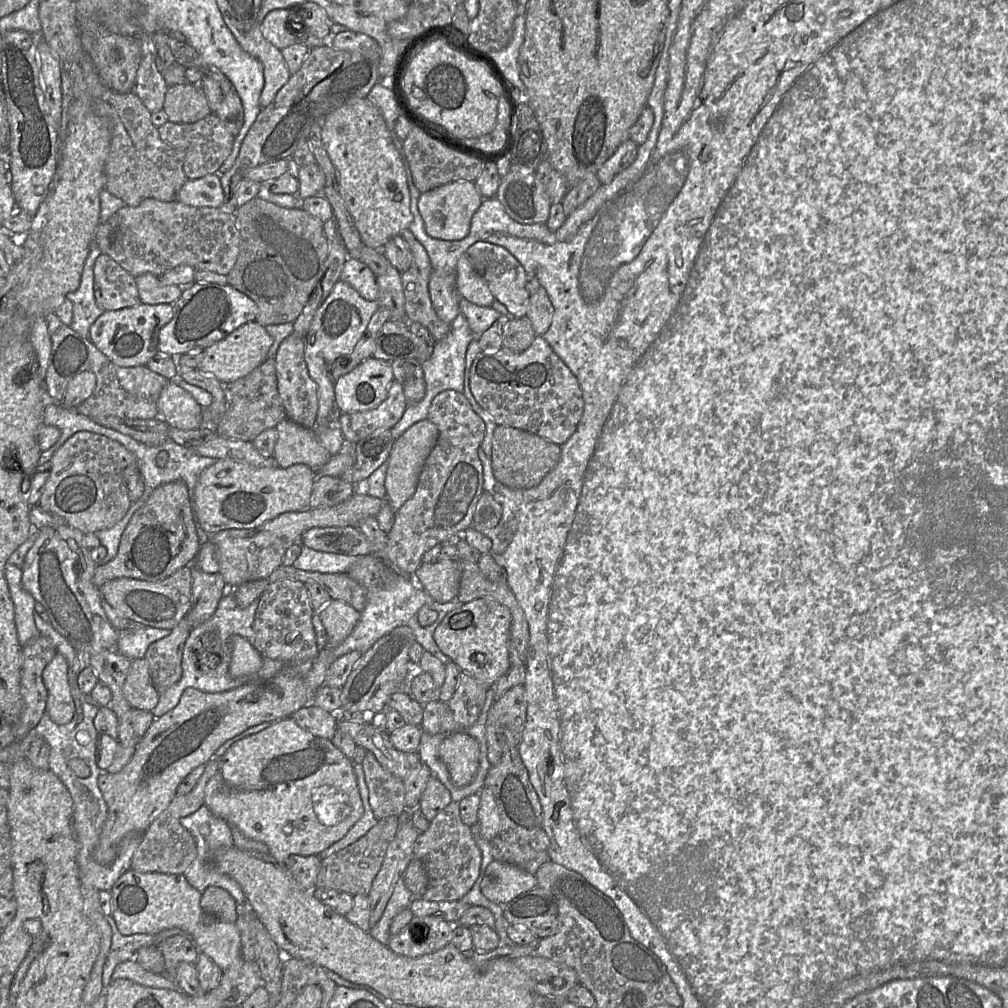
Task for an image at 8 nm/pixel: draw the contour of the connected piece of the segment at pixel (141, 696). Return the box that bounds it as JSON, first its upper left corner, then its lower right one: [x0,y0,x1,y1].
[123,659,159,711]

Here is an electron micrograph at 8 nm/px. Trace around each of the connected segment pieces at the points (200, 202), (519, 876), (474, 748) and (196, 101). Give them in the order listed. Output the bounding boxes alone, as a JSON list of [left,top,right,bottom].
[[176,173,224,207],[480,859,537,904],[438,732,480,787],[162,82,212,123]]

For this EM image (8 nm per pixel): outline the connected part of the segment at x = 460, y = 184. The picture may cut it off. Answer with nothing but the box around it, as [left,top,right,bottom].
[418,180,482,240]

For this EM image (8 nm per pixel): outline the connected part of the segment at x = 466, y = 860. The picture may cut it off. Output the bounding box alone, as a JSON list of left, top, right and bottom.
[414,802,482,901]

